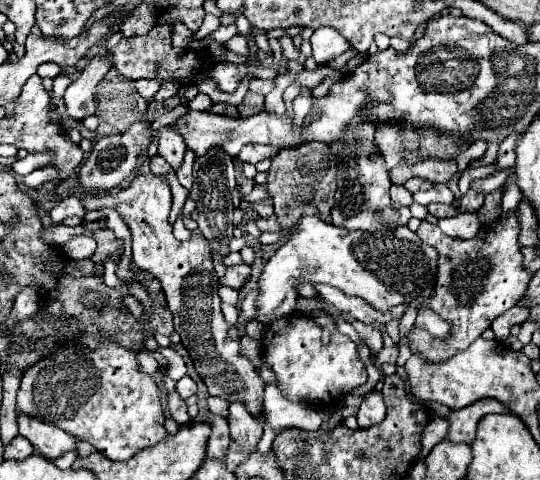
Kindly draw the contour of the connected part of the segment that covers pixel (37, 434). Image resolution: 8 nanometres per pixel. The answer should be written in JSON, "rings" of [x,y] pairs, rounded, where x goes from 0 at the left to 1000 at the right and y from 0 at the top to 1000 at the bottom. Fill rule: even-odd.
{"rings":[[[35,863],[31,883],[35,883],[35,904],[50,913],[65,929],[65,938],[72,938],[72,946],[80,946],[91,958],[102,958],[117,942],[139,933],[139,908],[117,900],[106,888],[83,883],[50,863]]]}

